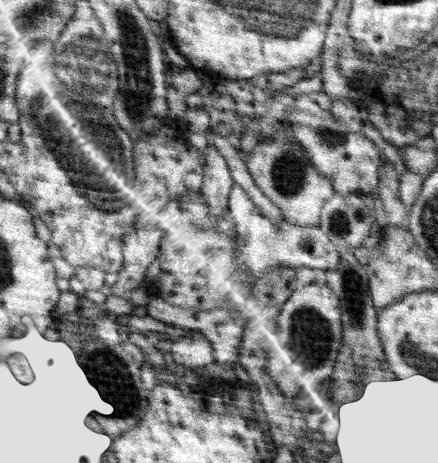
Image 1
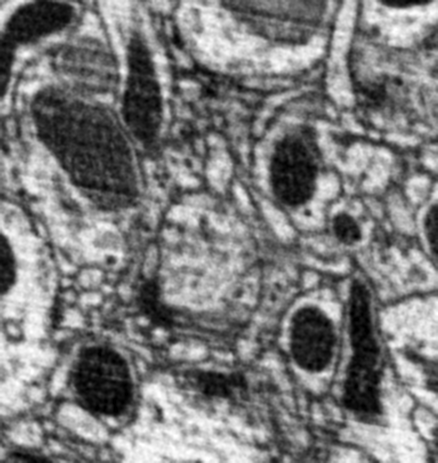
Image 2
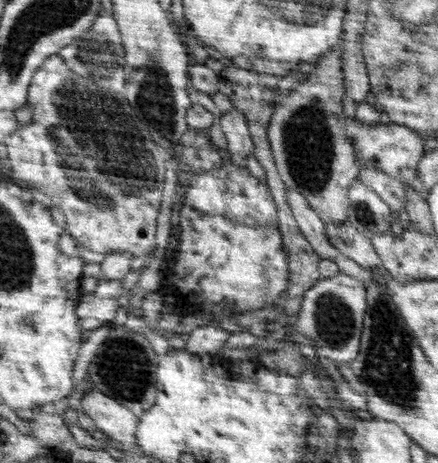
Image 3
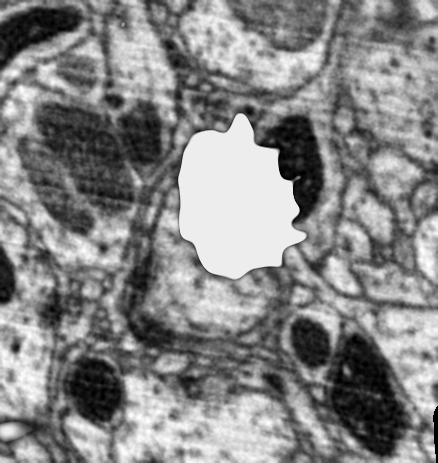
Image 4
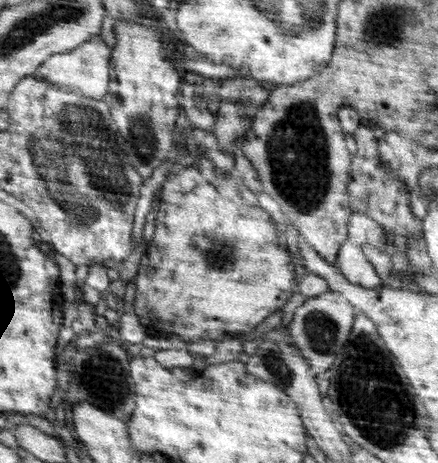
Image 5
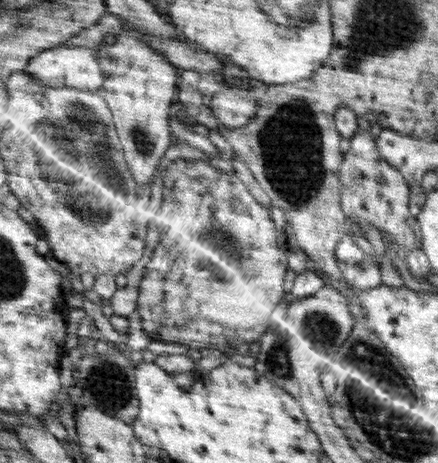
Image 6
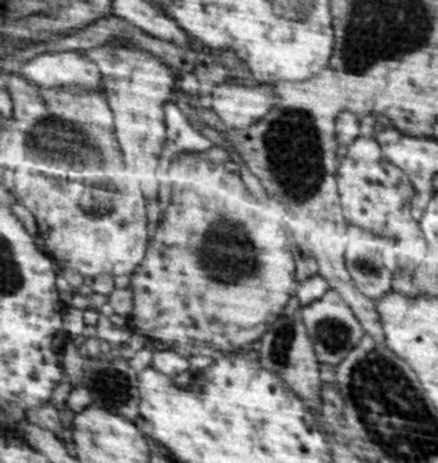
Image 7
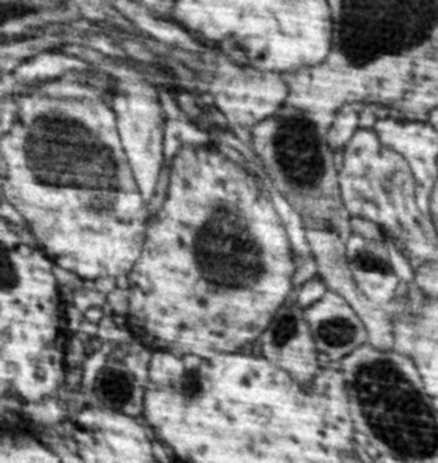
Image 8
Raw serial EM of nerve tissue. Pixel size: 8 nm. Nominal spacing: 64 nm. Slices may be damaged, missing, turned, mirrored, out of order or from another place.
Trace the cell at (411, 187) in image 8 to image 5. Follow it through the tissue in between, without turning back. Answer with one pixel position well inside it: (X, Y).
(374, 190)

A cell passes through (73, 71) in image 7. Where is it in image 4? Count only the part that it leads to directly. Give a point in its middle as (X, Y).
(81, 73)

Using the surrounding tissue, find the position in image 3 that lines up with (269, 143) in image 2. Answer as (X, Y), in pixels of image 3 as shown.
(285, 127)

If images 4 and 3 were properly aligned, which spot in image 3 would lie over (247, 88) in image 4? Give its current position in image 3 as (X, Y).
(262, 64)

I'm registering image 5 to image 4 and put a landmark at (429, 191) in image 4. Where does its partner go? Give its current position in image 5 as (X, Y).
(433, 174)

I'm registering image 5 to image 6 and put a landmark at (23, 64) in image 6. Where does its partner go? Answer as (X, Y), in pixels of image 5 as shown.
(29, 68)

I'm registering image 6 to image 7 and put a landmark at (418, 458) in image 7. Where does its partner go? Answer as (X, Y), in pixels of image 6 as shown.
(419, 460)

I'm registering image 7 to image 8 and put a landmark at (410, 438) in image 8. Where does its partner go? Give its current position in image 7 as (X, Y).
(415, 446)

